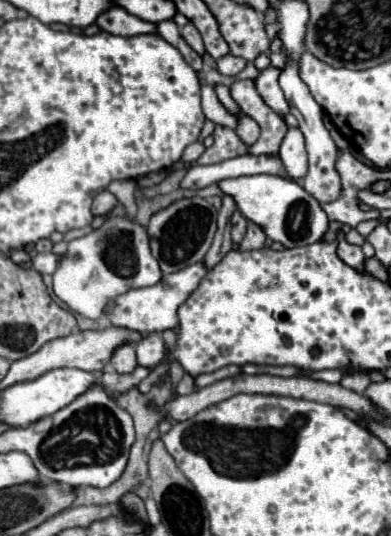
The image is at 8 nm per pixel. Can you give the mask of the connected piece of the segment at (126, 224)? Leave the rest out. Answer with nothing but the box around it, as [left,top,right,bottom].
[53,217,163,319]

